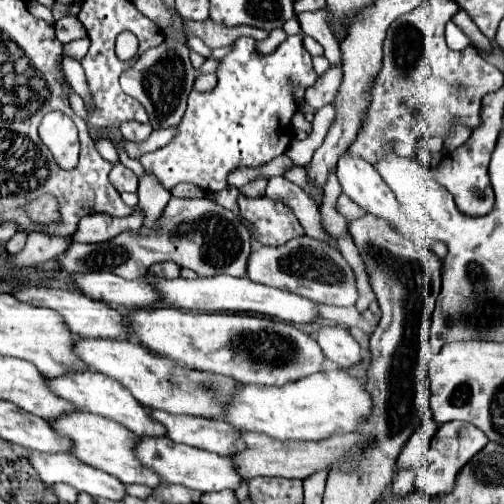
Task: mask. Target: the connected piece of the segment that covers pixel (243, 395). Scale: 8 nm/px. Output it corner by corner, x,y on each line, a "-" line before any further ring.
344,369
320,371
282,387
242,385
232,403
224,409
224,421
254,433
266,433
274,439
322,441
340,433
356,433
358,425
370,417
372,399
364,383

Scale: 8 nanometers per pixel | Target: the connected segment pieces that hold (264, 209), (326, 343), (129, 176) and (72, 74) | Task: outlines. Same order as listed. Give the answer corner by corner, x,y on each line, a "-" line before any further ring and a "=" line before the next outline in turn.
238,195
238,209
242,219
254,227
254,239
262,245
278,247
294,237
302,237
304,229
296,215
282,201
270,197
=
322,327
316,341
324,355
340,367
354,367
362,361
360,345
342,327
=
118,163
118,165
114,165
112,171
110,171
110,183
112,183
112,187
114,187
118,193
124,193
124,191
136,193
138,177
136,177
130,169
126,169
122,163
=
64,57
62,65
64,65
64,75
66,75
68,83
72,85
72,89
74,89
84,101
90,101
90,93
88,93
88,85
86,85
86,79
84,79
84,71
82,71
80,61
76,61
76,59
72,59
72,57

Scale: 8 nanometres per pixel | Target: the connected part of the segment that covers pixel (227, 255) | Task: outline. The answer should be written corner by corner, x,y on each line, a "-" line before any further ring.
172,197
158,221
158,231
148,231
148,229
126,231
98,245
82,245
74,241
70,243
66,253
58,257
58,267
66,269
70,277
88,271
108,271
124,279
138,279
148,271
150,265
162,261
174,261
178,263
178,267
196,271
198,277
212,277
222,273
232,277
244,277
248,255
250,255
250,233
232,211
220,207
218,203
206,197
204,199

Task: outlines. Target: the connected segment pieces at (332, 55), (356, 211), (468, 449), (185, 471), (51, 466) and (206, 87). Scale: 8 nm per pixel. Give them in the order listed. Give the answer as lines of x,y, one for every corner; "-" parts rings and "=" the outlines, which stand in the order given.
324,7
318,11
299,13
297,18
302,33
316,39
324,47
324,57
330,61
330,65
340,67
342,55
340,45
334,39
334,31
330,31
330,11
326,11
=
340,193
338,201
336,201
336,211
346,219
346,223
350,225
354,219
360,219
360,215
364,213
354,201
350,201
344,193
=
450,421
438,427
436,437
430,443
428,457
420,469
416,469
414,487
418,493
426,495
426,499
448,495
454,489
454,479
458,471
488,443
488,437
474,425
462,423
462,421
=
142,437
140,445
136,447
136,455
138,459
150,467
152,471
156,471
164,483
178,483
202,493
210,493
210,491
236,491
240,487
242,477
236,471
236,465
230,457
222,457
218,453
210,453
204,449
196,449
190,445
182,445
182,443
174,443
172,439
154,439
154,437
=
32,451
30,463
40,473
40,477
46,485
66,483
92,497
102,497
102,499
110,499
110,501
122,501
128,495
122,481
82,463
78,457
74,457
70,453
68,455
62,455
62,453
50,455
50,453
=
202,73
196,77
194,89
196,91
212,91
216,87
216,73

